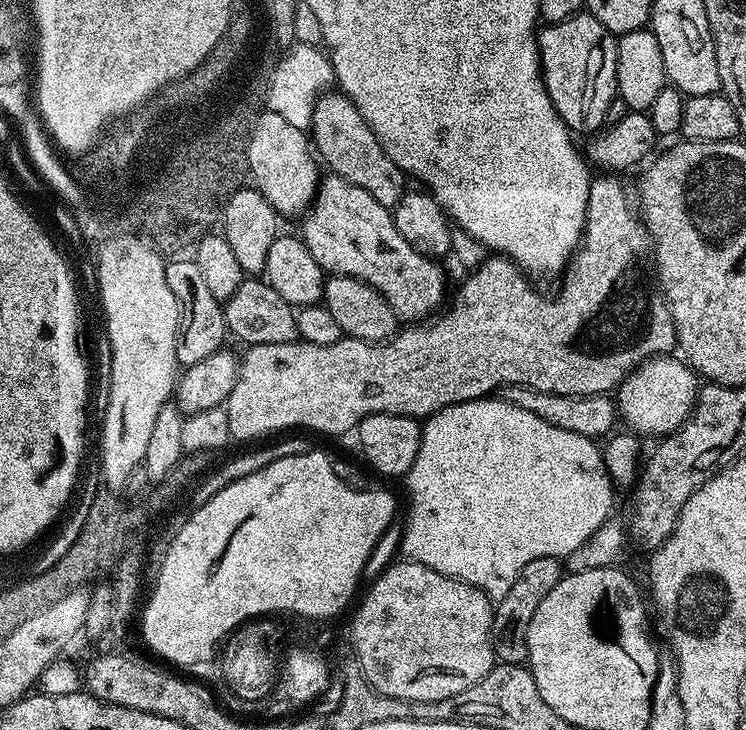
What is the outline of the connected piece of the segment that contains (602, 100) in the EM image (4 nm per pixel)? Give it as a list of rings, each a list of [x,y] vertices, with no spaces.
[[[586,10],[557,24],[545,23],[539,29],[544,85],[550,94],[550,102],[554,102],[554,110],[558,110],[562,122],[573,133],[595,133],[606,121],[610,102],[617,99],[616,42],[617,37]]]

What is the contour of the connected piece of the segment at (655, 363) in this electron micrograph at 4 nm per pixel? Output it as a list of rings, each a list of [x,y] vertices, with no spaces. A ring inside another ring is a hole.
[[[672,354],[650,356],[621,382],[618,389],[618,412],[633,433],[641,437],[663,438],[681,428],[696,407],[697,373],[683,359]]]

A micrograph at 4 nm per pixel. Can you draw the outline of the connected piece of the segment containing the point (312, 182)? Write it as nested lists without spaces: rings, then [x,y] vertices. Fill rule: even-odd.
[[[267,110],[261,113],[249,142],[248,171],[256,191],[261,192],[281,217],[299,217],[308,211],[322,179],[322,172],[316,169],[316,164],[318,160],[305,129],[290,126],[282,114]]]

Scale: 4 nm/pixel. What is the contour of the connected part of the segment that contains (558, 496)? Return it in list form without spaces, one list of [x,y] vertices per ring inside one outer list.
[[[485,398],[451,404],[441,412],[435,412],[433,416],[427,417],[423,421],[420,433],[418,458],[414,458],[414,466],[408,472],[406,483],[408,483],[408,522],[403,525],[403,540],[399,547],[402,556],[404,554],[403,559],[426,566],[443,576],[466,582],[485,592],[493,602],[506,598],[510,586],[514,586],[514,578],[518,578],[526,562],[534,562],[534,558],[568,557],[571,552],[578,550],[578,546],[582,546],[591,538],[594,530],[598,530],[598,526],[605,524],[613,515],[614,483],[607,472],[601,445],[591,436],[562,430],[562,426],[550,426],[550,422],[542,422],[538,414],[530,414],[530,410],[522,410],[522,406],[514,406],[503,398]]]

